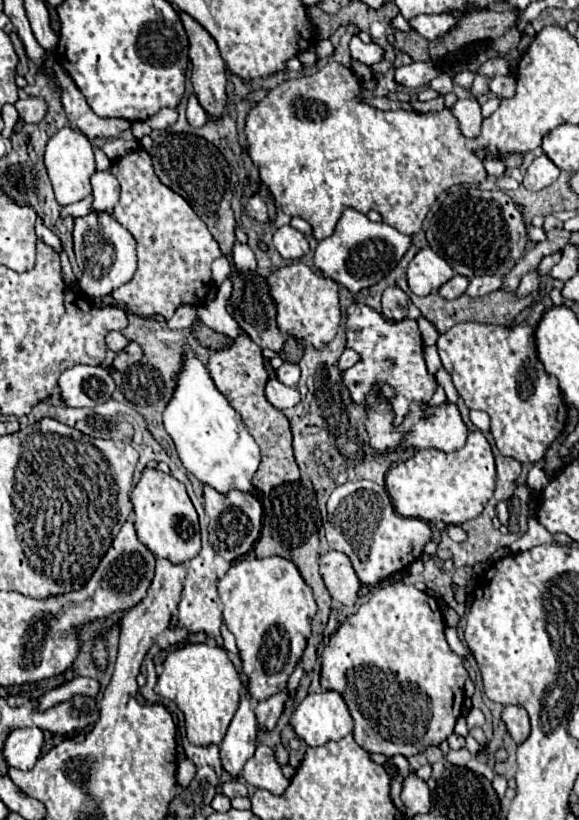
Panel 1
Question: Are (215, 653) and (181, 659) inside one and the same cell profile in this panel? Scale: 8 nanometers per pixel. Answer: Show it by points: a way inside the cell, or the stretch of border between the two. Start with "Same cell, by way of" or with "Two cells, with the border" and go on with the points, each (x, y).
Same cell, by way of (197, 652)

